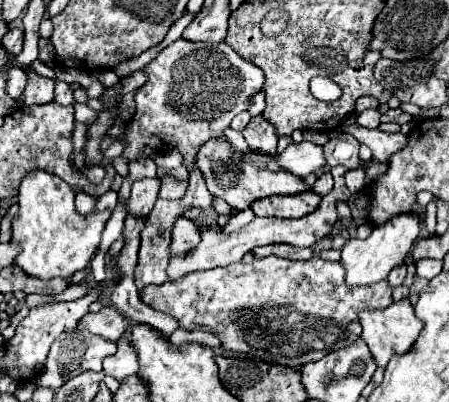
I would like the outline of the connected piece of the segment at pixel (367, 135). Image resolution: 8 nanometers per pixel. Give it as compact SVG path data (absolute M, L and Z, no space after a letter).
M348 123L348 125L342 127L342 131L350 133L354 139L368 145L372 149L374 159L378 159L380 163L386 163L390 159L390 155L404 149L404 145L408 143L406 135L402 135L402 133L386 133L386 131L380 131L380 129L364 129L358 123Z

